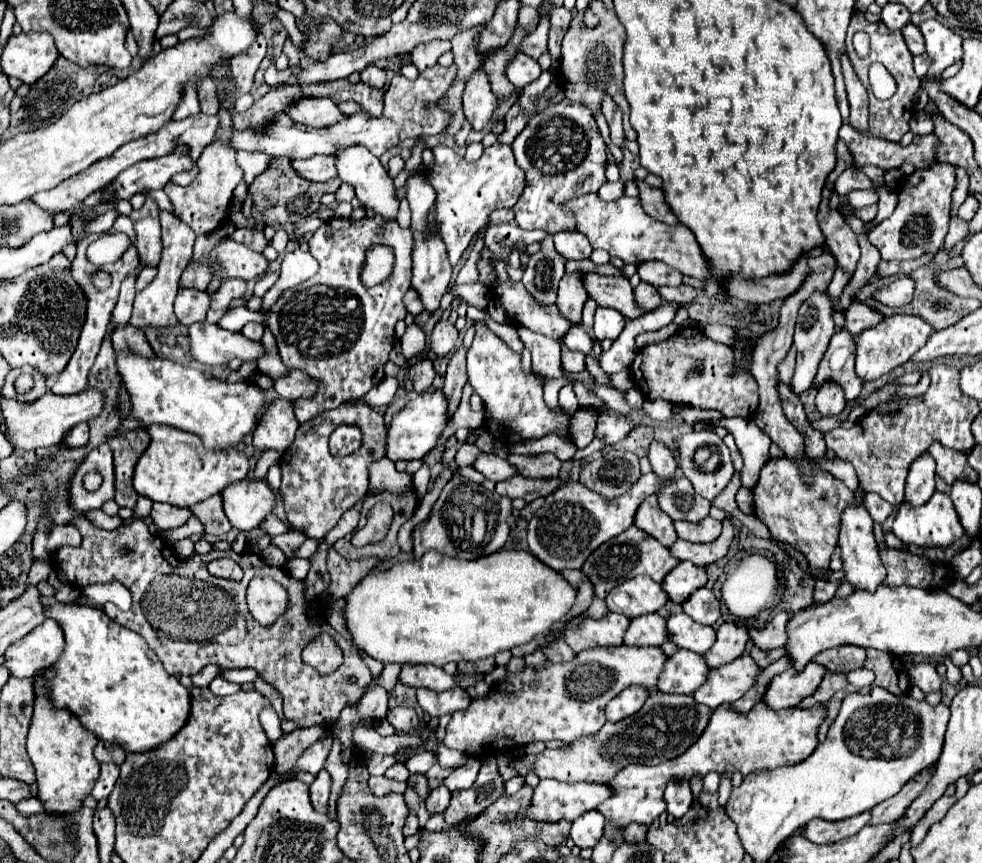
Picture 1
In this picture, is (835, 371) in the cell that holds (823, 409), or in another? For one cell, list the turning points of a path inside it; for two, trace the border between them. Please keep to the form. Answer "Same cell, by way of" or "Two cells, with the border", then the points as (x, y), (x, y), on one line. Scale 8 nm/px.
Two cells, with the border (817, 390), (821, 388), (823, 384), (837, 384), (837, 386), (841, 388), (841, 392), (843, 392), (845, 400), (847, 401)

